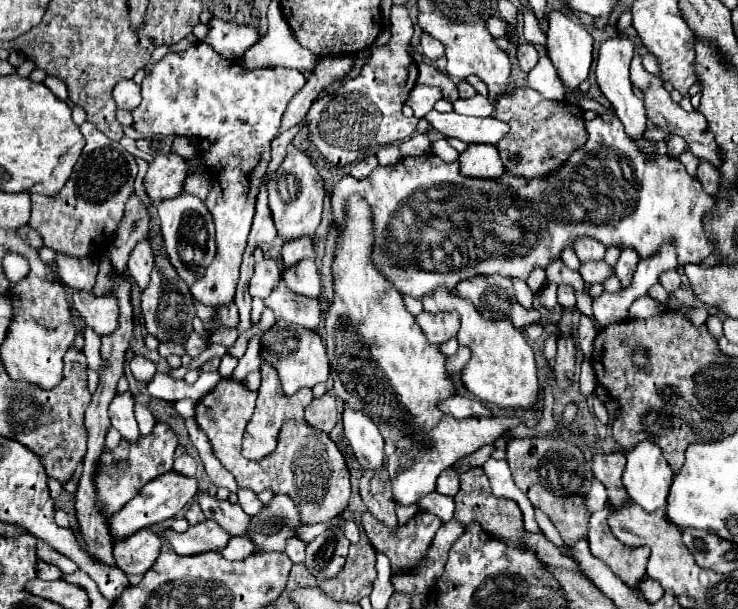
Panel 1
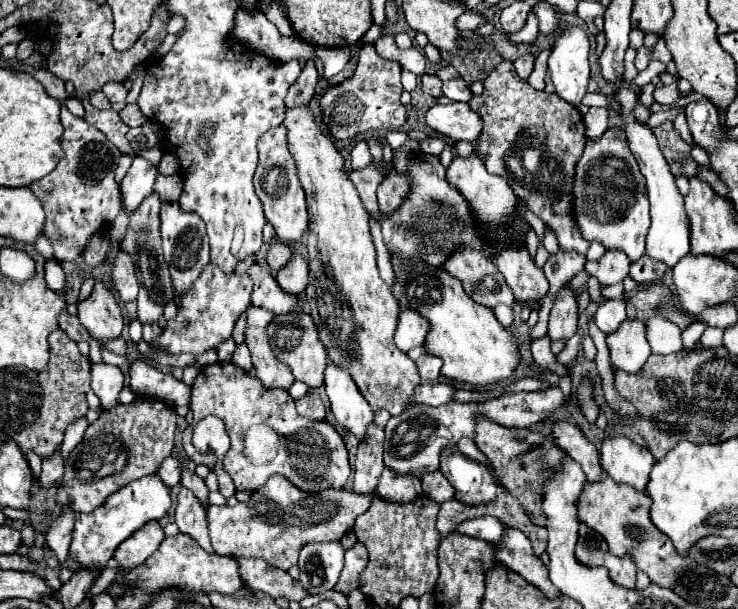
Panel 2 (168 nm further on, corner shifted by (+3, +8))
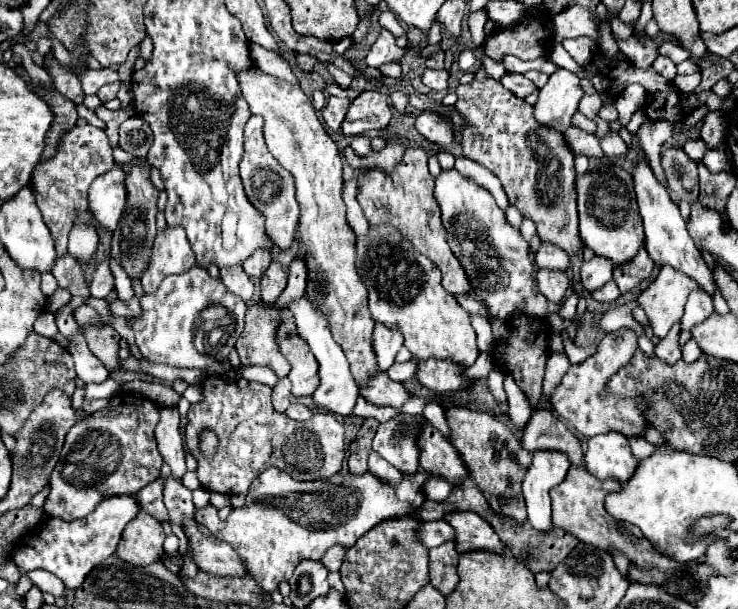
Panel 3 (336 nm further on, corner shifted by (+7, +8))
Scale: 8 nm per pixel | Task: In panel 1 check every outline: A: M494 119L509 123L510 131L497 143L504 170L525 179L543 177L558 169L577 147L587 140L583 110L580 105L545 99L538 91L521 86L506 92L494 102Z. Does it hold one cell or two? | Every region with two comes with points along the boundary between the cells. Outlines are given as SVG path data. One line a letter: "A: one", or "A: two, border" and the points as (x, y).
A: one

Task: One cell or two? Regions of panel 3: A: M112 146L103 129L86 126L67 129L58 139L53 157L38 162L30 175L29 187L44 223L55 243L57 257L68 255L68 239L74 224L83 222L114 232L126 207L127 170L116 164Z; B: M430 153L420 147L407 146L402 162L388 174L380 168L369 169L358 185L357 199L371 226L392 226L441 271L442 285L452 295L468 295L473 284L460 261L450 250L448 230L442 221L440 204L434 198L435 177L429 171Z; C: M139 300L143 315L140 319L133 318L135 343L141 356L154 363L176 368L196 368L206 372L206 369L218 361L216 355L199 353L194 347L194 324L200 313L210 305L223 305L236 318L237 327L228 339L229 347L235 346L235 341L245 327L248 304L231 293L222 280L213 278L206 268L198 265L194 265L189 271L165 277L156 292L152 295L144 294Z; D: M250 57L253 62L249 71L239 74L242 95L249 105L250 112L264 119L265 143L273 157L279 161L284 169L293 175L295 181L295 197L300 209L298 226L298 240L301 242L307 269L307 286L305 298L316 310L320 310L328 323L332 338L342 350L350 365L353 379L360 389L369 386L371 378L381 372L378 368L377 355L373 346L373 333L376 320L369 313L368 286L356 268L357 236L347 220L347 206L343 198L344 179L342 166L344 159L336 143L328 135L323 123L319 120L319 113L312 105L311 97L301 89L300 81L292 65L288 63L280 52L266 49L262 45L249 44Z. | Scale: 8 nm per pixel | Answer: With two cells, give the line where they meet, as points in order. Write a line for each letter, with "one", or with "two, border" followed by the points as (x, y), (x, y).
A: two, border (117, 164), (104, 174), (101, 174), (89, 187), (87, 194), (88, 206), (96, 224)
B: one
C: one
D: two, border (253, 66), (255, 65), (281, 80), (299, 85)

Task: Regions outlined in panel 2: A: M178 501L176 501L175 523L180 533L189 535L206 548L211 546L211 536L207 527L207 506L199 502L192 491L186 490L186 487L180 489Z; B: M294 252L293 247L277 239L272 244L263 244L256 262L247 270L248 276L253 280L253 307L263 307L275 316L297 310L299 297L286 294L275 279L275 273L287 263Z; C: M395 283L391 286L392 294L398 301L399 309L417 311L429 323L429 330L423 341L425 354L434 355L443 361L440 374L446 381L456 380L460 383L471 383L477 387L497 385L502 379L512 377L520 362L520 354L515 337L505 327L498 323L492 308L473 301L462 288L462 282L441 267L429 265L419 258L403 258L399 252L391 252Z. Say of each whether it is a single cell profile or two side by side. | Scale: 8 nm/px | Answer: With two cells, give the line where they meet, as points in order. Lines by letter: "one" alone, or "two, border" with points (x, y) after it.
A: one
B: two, border (269, 244), (266, 247), (265, 261), (274, 274)
C: one

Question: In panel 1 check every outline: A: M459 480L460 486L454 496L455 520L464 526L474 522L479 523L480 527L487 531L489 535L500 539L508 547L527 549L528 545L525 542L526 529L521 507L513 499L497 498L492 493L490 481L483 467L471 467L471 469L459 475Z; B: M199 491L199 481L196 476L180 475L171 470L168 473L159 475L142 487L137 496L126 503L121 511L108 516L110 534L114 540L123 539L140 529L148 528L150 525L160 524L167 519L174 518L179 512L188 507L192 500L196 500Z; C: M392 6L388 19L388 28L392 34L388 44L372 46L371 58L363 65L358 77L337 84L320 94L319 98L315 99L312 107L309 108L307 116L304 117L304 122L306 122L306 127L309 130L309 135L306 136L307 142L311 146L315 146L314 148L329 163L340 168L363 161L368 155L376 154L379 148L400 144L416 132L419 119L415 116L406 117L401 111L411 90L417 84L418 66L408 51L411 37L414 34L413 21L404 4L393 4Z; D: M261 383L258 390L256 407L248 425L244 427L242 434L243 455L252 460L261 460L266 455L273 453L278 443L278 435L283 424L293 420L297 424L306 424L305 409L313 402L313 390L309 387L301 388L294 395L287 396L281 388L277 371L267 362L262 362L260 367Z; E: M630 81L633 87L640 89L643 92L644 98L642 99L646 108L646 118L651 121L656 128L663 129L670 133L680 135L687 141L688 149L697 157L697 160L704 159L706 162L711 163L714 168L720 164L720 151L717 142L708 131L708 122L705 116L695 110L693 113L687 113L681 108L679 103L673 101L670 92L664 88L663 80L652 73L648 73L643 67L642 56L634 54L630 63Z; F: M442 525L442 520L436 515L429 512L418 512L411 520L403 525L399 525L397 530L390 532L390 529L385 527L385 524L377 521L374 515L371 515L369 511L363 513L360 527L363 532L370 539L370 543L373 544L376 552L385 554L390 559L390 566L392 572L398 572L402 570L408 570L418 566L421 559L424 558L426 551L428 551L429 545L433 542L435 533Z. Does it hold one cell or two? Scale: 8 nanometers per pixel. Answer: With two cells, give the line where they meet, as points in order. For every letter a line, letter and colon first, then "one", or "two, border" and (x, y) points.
A: one
B: one
C: one
D: one
E: one
F: one

